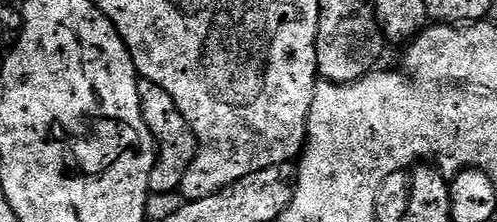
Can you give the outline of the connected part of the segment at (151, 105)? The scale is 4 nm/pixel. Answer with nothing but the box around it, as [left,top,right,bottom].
[138,79,198,196]

